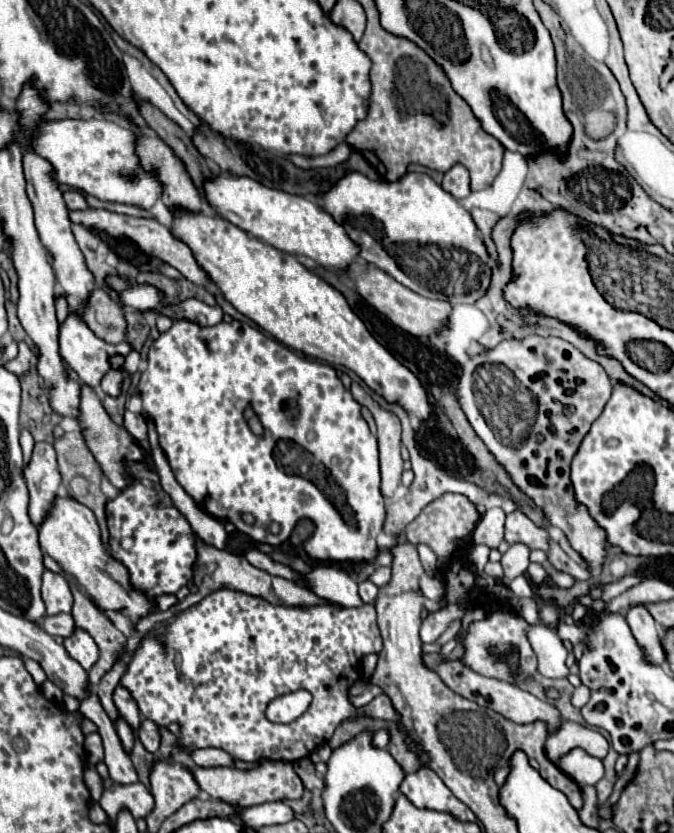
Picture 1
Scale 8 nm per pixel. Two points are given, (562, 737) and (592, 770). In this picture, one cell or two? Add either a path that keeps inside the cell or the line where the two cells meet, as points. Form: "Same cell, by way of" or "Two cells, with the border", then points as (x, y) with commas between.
Two cells, with the border (557, 764), (564, 755), (567, 755), (575, 748), (583, 749), (588, 755), (602, 760)

